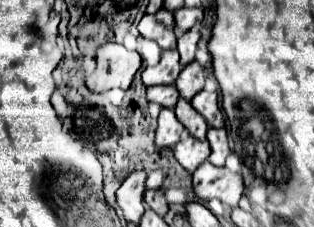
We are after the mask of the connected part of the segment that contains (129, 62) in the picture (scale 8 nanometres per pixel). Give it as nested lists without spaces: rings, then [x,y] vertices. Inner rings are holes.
[[[106,43],[96,53],[98,69],[96,69],[96,83],[90,89],[106,91],[112,87],[128,89],[136,71],[140,69],[140,55],[136,51],[128,51],[124,45]]]

